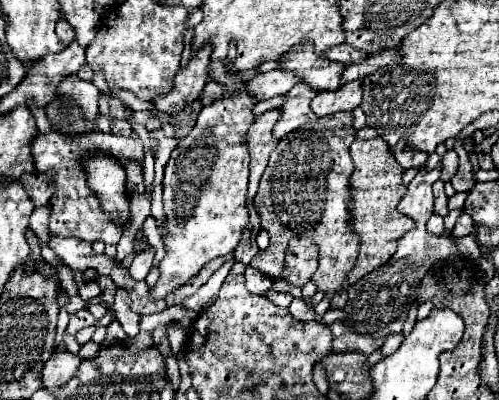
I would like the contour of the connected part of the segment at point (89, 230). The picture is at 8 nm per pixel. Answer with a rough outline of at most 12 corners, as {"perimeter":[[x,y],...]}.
{"perimeter":[[91,132],[39,134],[35,168],[55,184],[53,236],[117,244],[89,190],[83,156],[143,162],[141,140]]}

